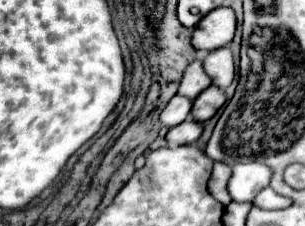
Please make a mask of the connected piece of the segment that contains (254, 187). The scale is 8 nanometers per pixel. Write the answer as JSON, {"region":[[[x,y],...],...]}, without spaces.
{"region":[[[260,162],[236,164],[228,182],[228,192],[234,202],[252,202],[260,190],[270,184],[270,168]]]}

